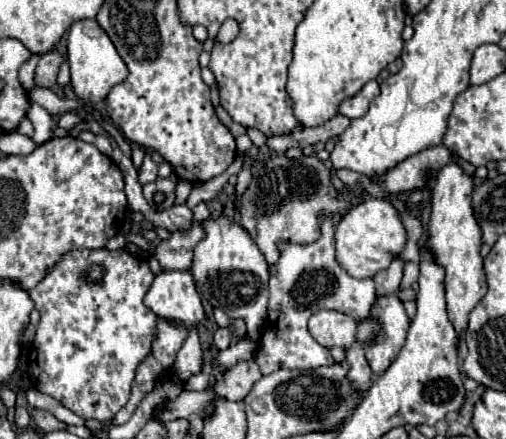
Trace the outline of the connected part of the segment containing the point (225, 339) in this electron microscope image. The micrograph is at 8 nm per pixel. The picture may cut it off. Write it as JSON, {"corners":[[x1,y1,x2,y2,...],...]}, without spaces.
{"corners":[[217,328,215,334,213,334,213,342,215,342,217,350,229,348,231,346,231,338,233,338,233,334,231,334,229,328]]}

